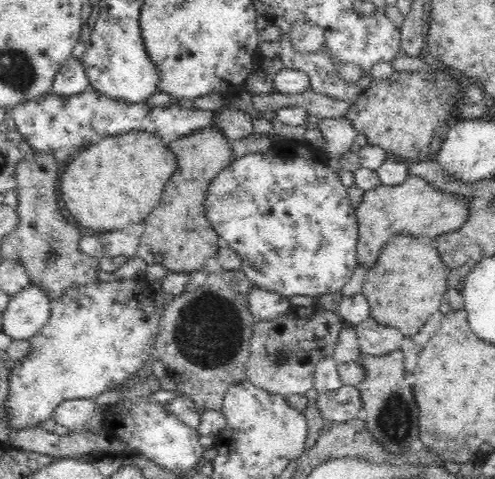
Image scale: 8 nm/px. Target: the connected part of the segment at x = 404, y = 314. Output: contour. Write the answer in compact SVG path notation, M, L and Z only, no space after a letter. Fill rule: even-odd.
M400 232L400 234L392 236L392 239L388 240L386 246L382 248L382 254L376 260L374 268L367 270L361 293L367 298L371 317L376 322L397 328L406 338L409 338L422 330L430 318L430 314L434 314L438 310L438 306L442 304L444 292L448 289L446 288L446 278L448 278L448 272L440 260L440 254L434 248L433 242L426 238L418 239L405 232Z

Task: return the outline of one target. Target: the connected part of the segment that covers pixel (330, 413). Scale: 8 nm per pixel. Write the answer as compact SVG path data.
M344 384L338 390L319 393L316 401L325 422L354 420L362 408L359 390Z

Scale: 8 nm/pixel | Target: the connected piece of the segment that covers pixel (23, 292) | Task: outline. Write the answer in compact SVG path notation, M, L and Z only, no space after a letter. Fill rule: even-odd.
M28 284L10 296L6 310L1 314L1 332L15 342L15 346L28 341L40 332L51 315L51 300L47 292L35 284Z

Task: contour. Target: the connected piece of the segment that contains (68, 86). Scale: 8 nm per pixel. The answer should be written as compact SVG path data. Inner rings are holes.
M72 56L56 74L51 92L62 97L70 97L80 95L88 88L90 81L86 76L84 65L80 59Z

